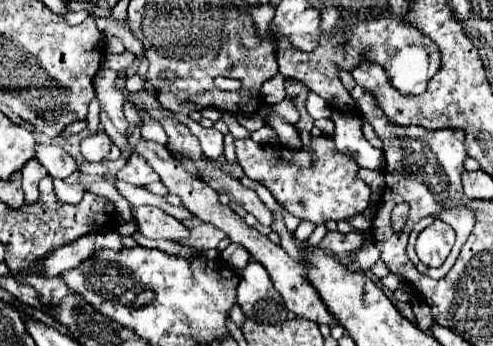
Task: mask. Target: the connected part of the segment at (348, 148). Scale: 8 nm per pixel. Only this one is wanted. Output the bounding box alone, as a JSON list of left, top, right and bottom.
[333,112,385,172]

